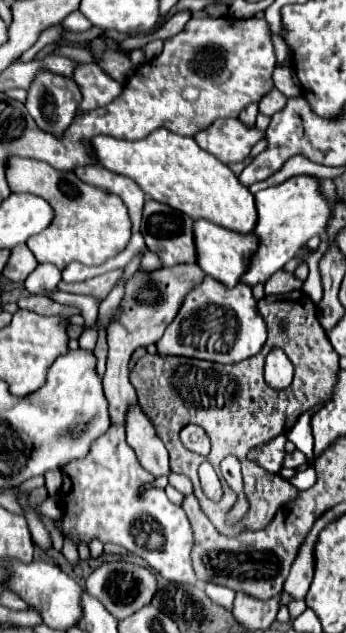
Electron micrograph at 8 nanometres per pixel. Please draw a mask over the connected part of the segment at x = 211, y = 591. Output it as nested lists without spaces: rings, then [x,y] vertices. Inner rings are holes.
[[[206,584],[206,594],[212,602],[220,604],[226,610],[232,610],[232,602],[234,602],[236,594],[230,588],[224,588],[224,586],[218,586],[218,584]]]

